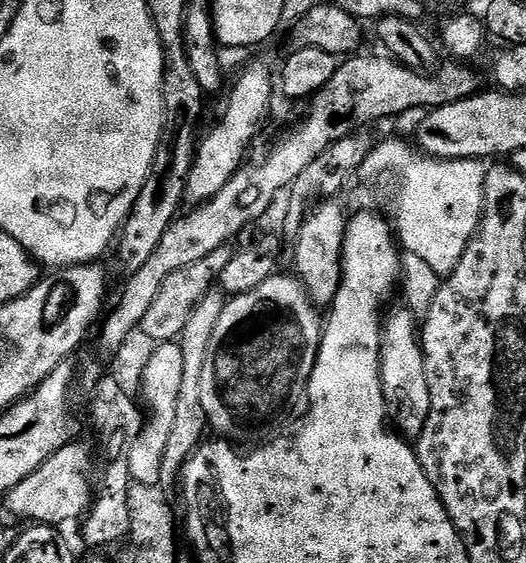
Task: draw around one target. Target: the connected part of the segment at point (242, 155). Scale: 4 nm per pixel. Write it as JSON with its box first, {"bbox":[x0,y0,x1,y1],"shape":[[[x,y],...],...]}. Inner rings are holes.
{"bbox":[184,61,274,206],"shape":[[[256,61],[236,81],[232,94],[228,97],[228,106],[220,123],[213,127],[212,134],[199,142],[196,158],[190,175],[186,179],[184,200],[189,206],[202,205],[214,199],[226,183],[249,160],[248,152],[260,133],[260,128],[268,121],[268,112],[272,109],[272,85],[274,89],[274,69],[264,61]]]}

